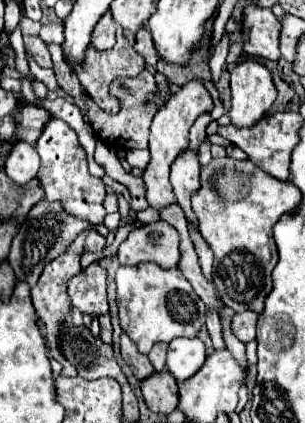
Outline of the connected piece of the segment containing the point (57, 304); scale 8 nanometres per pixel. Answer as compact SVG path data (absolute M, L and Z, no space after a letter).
M83 230L83 232L75 238L75 242L67 248L65 254L61 254L59 258L55 258L53 262L49 262L49 264L43 268L43 272L41 272L41 276L39 276L39 282L35 284L35 288L31 288L31 300L33 300L33 306L35 306L35 312L37 312L39 320L45 324L45 332L47 332L45 338L49 340L51 356L53 356L57 362L61 362L61 366L63 366L61 376L77 376L77 370L73 368L73 364L69 364L69 362L59 354L57 336L59 336L59 324L61 324L61 320L69 318L69 308L71 308L71 300L69 300L69 296L67 296L67 280L69 280L71 276L75 276L75 274L81 270L79 258L81 258L81 254L83 254L85 248L89 248L91 252L101 252L101 250L105 248L105 236L101 236L101 234L95 232L95 230Z

